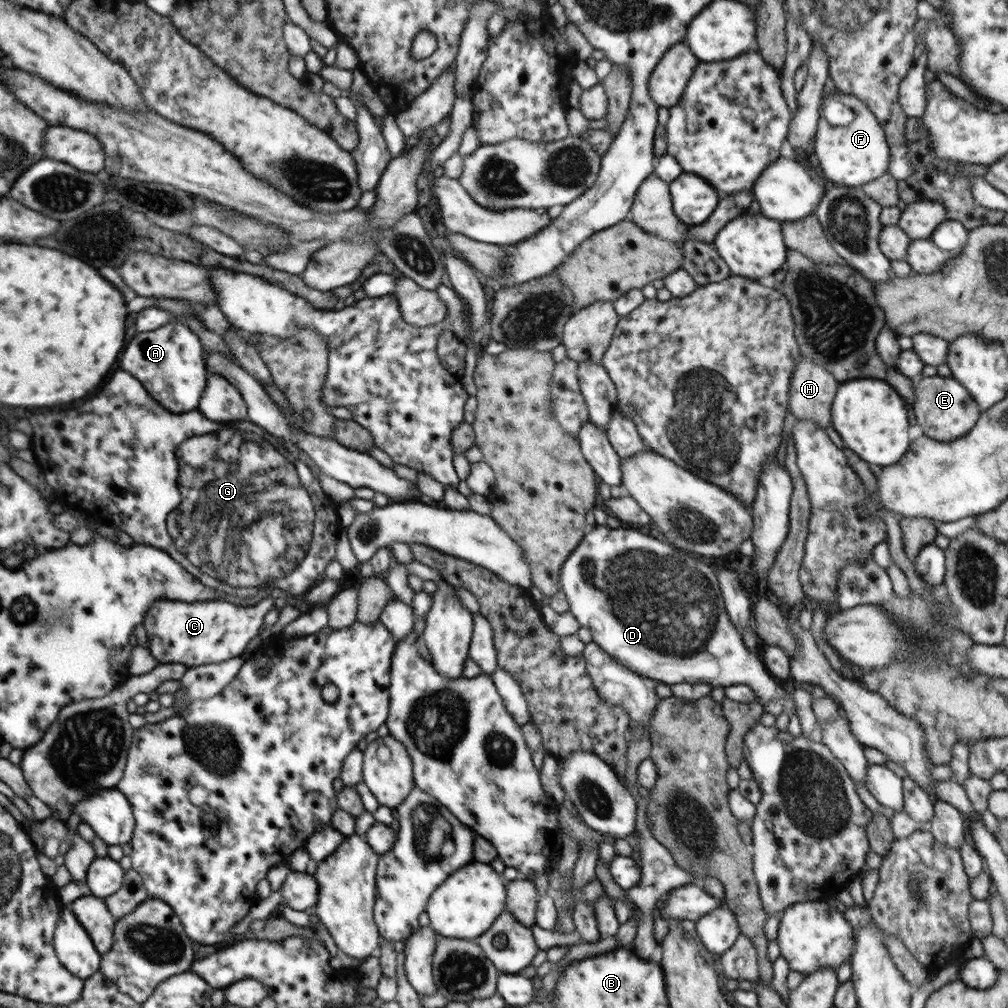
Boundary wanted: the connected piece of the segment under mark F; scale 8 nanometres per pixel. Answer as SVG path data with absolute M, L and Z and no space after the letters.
M837 92L824 98L812 142L812 158L829 181L861 187L889 170L890 151L882 126L859 98Z

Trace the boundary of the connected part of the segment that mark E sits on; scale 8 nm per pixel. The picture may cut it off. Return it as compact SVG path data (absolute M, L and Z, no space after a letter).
M934 375L921 376L915 385L915 397L912 404L917 424L922 426L924 435L934 440L956 440L970 432L980 418L981 410L973 396L952 377Z

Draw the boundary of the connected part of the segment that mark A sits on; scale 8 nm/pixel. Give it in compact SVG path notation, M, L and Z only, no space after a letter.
M172 321L153 331L142 332L130 340L126 356L122 356L122 370L138 376L154 400L166 404L170 412L190 412L200 404L206 388L206 367L202 358L202 344L186 323Z

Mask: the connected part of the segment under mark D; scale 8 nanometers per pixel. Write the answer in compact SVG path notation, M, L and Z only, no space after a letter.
M623 525L615 530L607 526L595 526L587 529L585 536L582 538L578 547L570 553L570 556L564 561L561 568L560 580L562 592L566 596L569 603L570 613L576 618L582 627L590 628L593 641L602 650L605 650L618 664L623 664L632 672L639 673L640 676L656 680L658 683L678 684L682 682L706 683L710 687L723 686L729 687L732 684L745 684L749 686L760 698L760 702L774 702L779 698L786 698L787 693L783 687L780 687L774 679L773 675L764 666L763 658L758 655L758 651L752 652L742 641L742 632L737 631L730 618L726 613L725 604L722 599L722 591L718 584L717 574L712 570L712 566L706 566L699 560L690 557L687 552L681 551L678 547L668 546L660 540L656 540L646 532L638 532L638 530L628 530L628 526Z

